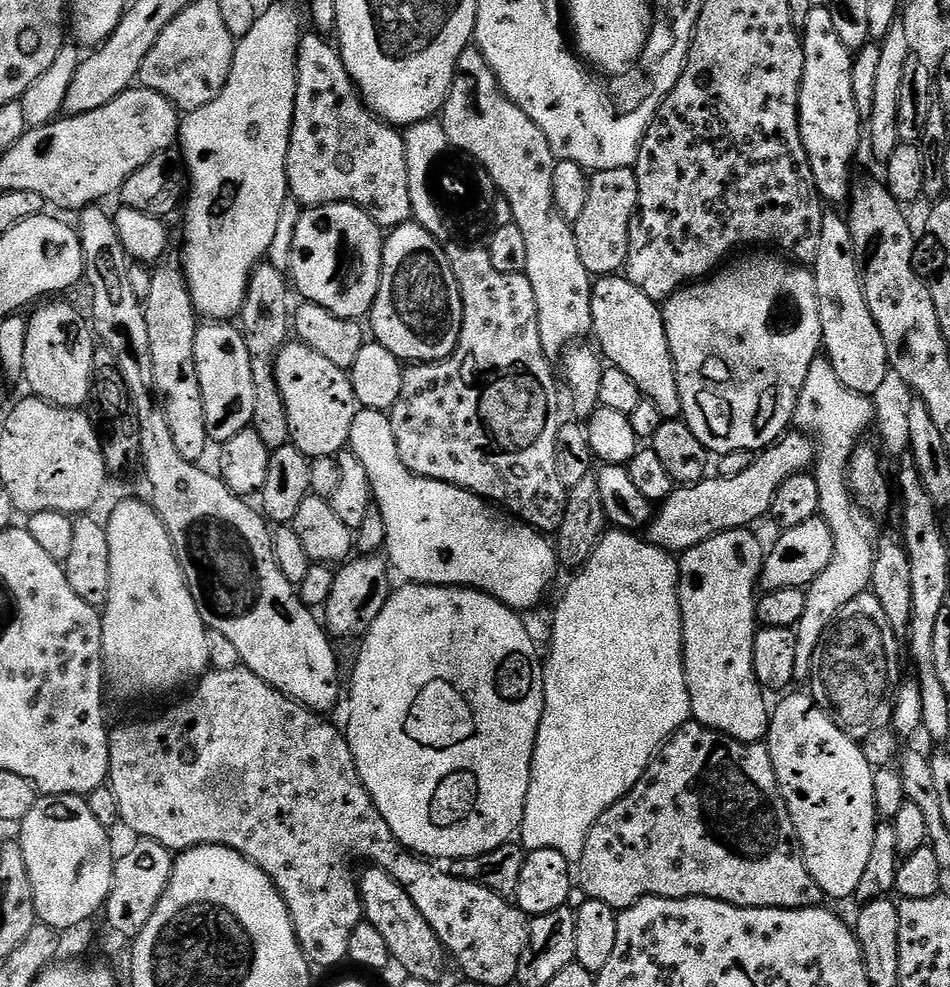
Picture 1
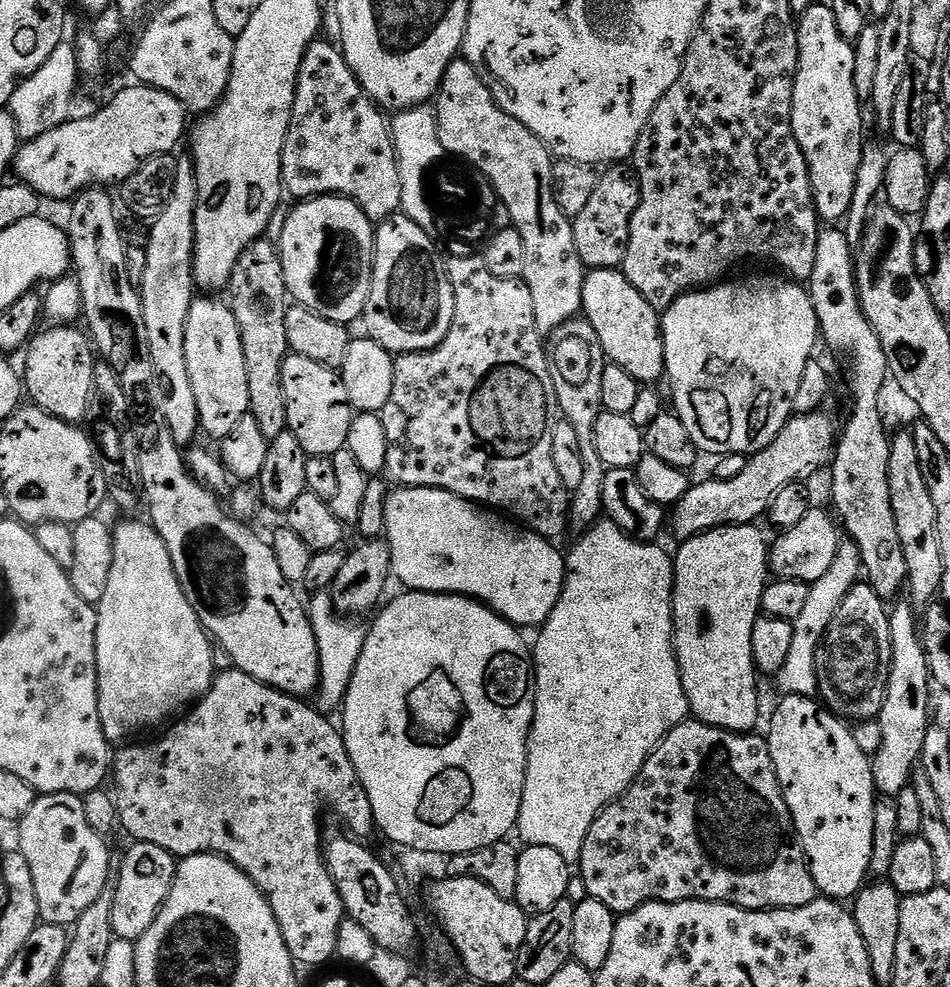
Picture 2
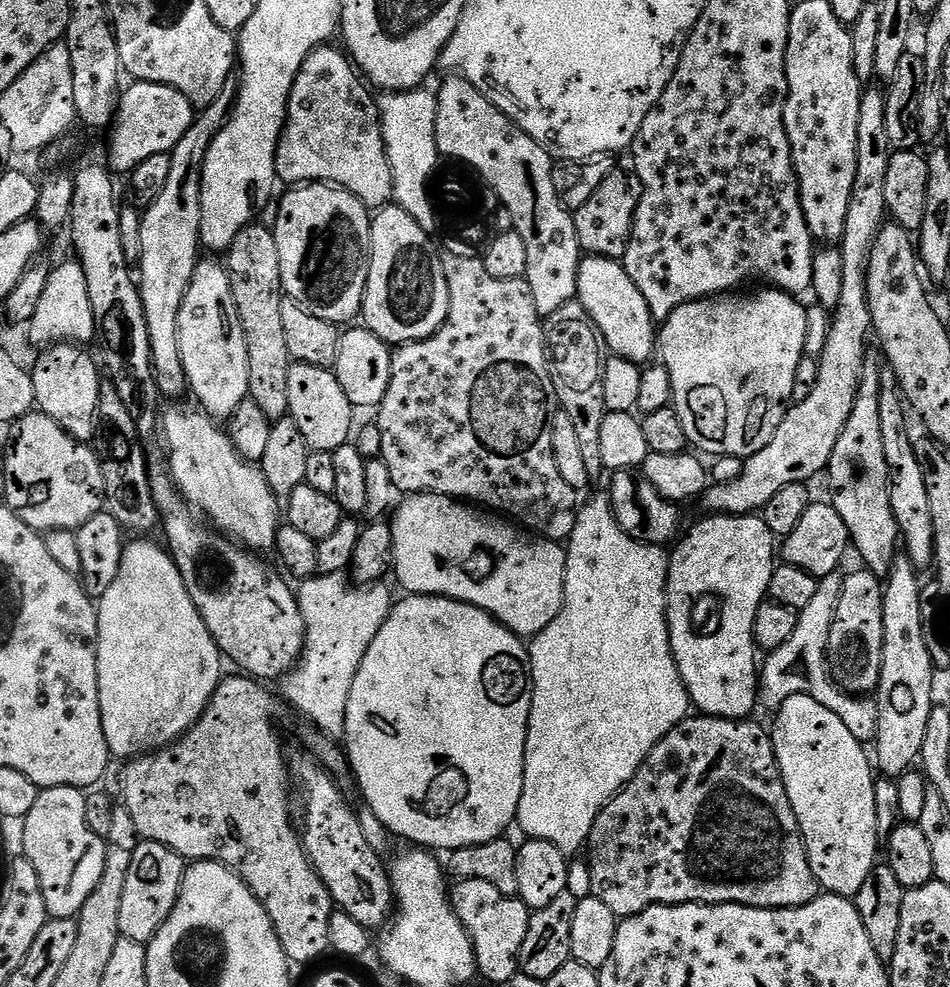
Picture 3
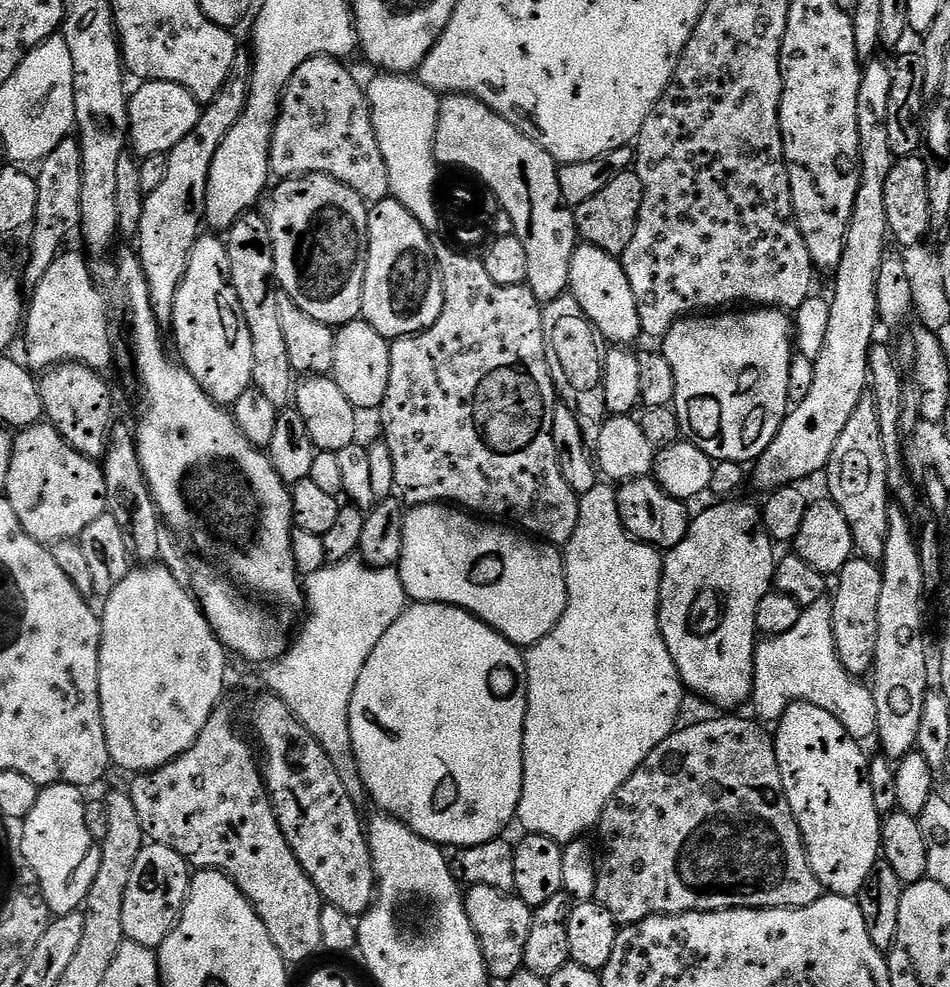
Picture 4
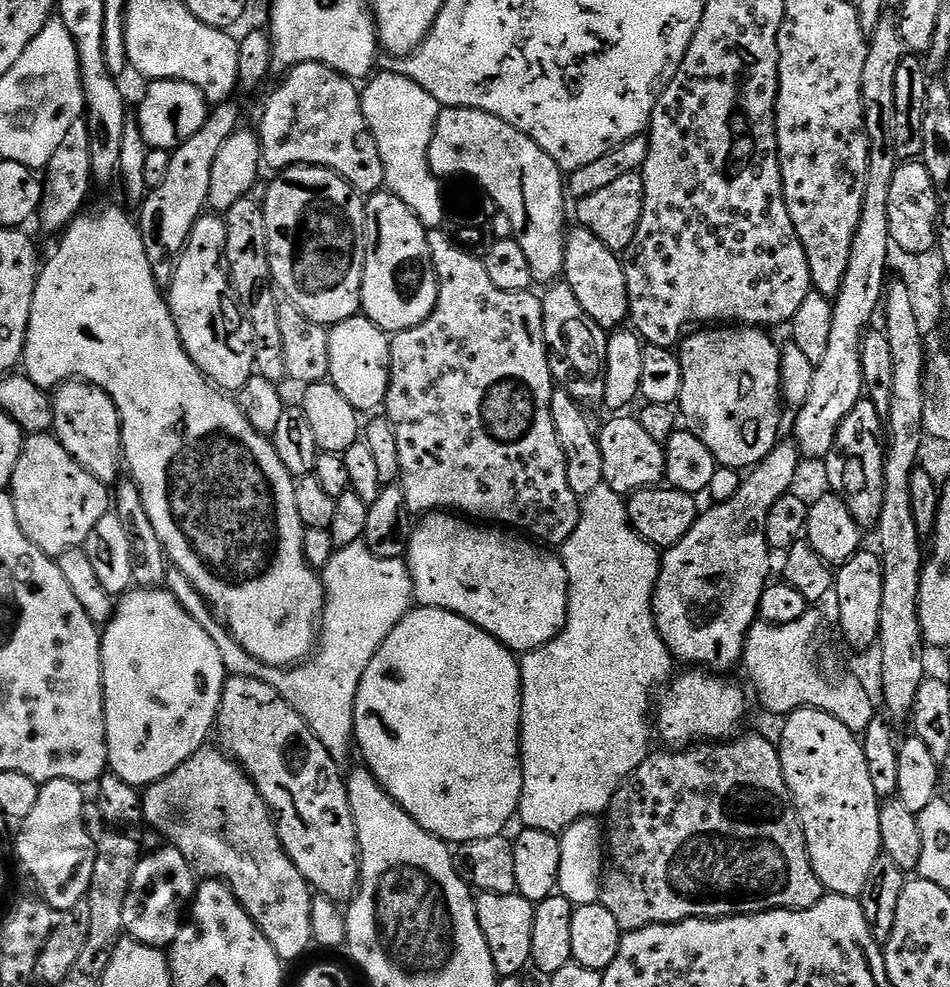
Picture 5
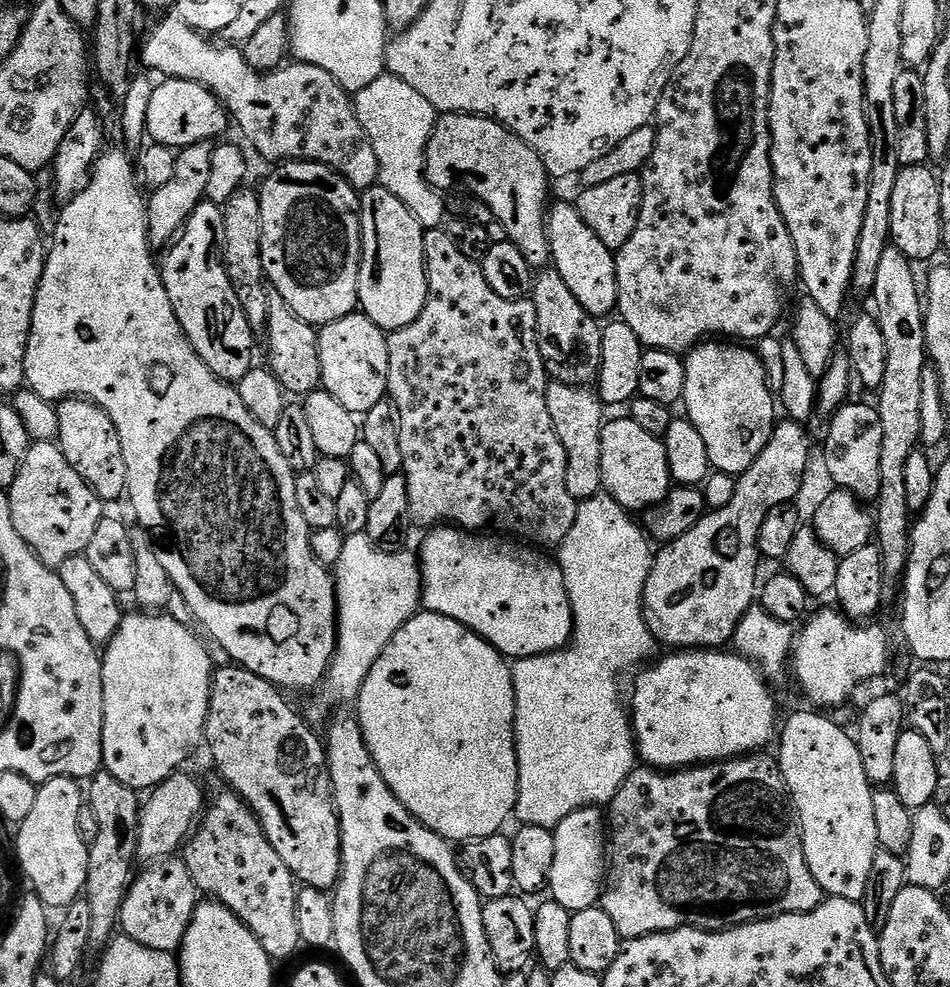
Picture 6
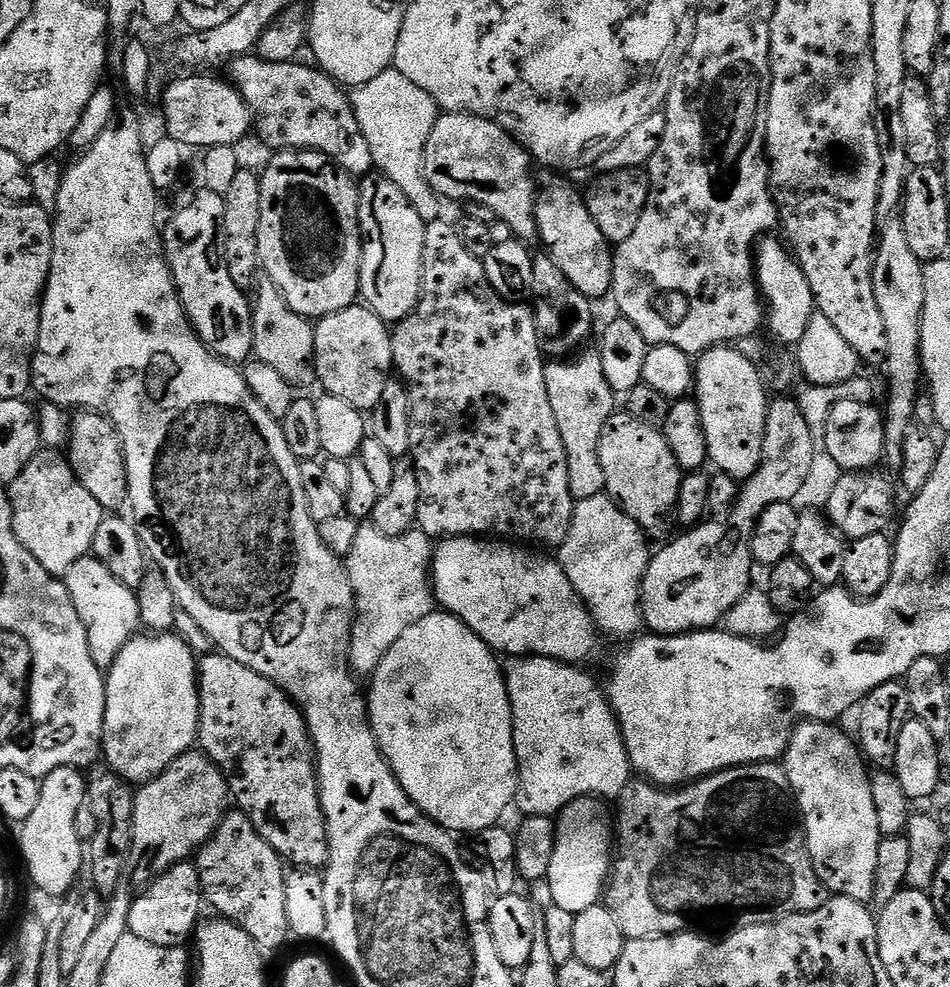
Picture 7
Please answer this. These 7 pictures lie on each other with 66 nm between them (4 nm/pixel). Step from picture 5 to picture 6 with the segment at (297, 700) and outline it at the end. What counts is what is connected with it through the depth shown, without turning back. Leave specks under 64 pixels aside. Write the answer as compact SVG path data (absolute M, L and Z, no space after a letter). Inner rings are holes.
M367 532L348 536L342 546L342 558L334 565L336 578L336 655L319 689L320 697L309 706L306 716L317 722L332 708L332 700L359 697L362 686L374 670L374 662L390 646L390 638L421 611L424 578L420 575L417 553L388 552L387 547L374 543Z

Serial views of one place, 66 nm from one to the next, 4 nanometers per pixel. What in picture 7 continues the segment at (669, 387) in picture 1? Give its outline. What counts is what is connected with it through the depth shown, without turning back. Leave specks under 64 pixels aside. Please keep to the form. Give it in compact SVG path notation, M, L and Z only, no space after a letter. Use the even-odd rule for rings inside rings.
M548 180L539 185L536 193L536 225L539 243L544 243L543 251L558 262L558 270L570 278L570 282L589 300L599 301L599 296L607 297L612 291L613 249L608 240L598 230L590 218L588 201L572 184L564 180Z

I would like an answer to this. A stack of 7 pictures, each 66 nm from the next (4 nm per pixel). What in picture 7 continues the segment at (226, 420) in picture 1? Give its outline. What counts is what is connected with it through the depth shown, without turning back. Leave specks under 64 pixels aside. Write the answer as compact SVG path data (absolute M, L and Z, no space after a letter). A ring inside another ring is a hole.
M206 186L196 192L185 204L176 208L162 228L164 256L172 272L172 281L180 295L180 304L192 324L192 329L215 356L229 364L243 365L253 355L252 305L245 289L230 278L230 270L224 264L220 220L224 216L224 198Z

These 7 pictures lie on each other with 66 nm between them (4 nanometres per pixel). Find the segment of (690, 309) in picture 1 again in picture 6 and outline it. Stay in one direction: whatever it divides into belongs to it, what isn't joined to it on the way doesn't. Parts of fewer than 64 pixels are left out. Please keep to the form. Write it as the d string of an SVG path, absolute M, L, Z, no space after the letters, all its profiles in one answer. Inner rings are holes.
M701 342L684 356L686 390L682 408L688 411L686 418L702 434L713 469L735 477L762 454L778 423L778 400L773 385L768 385L768 372L748 348L736 342Z

